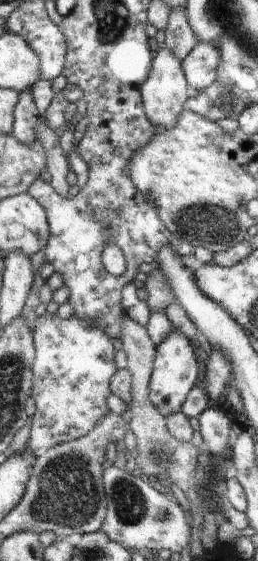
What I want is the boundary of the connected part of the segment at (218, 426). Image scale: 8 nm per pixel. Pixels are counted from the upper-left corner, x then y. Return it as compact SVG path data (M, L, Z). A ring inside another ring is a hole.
M207 408L197 417L199 434L207 445L209 454L225 457L228 461L231 453L231 429L236 419L219 412L217 408Z

